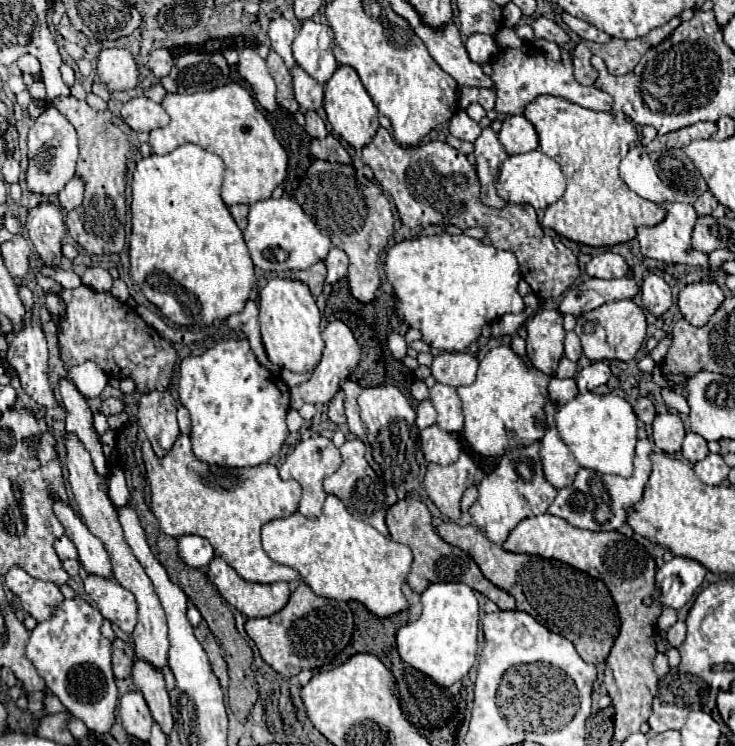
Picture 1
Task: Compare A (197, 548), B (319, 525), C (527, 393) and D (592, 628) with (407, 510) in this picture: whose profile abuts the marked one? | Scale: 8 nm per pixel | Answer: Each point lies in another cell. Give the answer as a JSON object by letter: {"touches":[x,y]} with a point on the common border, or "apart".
{"A":"apart","B":{"touches":[411,554]},"C":"apart","D":{"touches":[478,566]}}

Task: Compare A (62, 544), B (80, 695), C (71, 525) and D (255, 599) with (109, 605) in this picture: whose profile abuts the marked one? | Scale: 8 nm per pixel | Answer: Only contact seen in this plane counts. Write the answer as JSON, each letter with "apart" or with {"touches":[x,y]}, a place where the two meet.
{"A":"apart","B":{"touches":[100,612]},"C":{"touches":[100,575]},"D":"apart"}

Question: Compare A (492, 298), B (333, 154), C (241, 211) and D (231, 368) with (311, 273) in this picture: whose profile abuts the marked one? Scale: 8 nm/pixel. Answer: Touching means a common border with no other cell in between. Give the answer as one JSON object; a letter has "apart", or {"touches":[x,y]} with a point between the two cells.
{"A":"apart","B":"apart","C":"apart","D":"apart"}

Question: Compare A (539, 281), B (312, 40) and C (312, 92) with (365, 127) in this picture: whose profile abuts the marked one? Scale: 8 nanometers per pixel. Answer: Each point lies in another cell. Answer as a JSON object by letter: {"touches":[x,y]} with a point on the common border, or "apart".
{"A":{"touches":[369,140]},"B":{"touches":[330,76]},"C":{"touches":[323,97]}}

